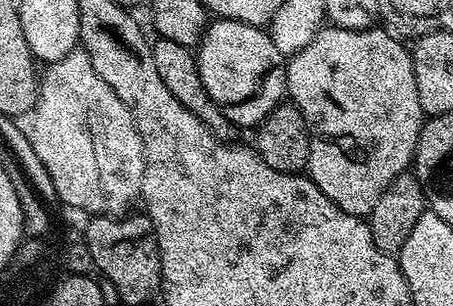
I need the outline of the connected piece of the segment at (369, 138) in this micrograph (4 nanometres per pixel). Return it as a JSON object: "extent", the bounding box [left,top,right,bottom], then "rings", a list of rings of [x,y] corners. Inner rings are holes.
{"extent":[287,27,425,218],"rings":[[[324,27],[319,30],[318,35],[309,43],[309,47],[305,47],[301,52],[294,54],[290,58],[291,61],[287,65],[287,93],[289,96],[290,104],[296,105],[303,117],[321,117],[319,121],[325,125],[327,121],[333,123],[335,127],[331,127],[335,133],[355,133],[353,139],[357,141],[355,145],[351,145],[351,149],[355,149],[357,157],[355,157],[355,163],[349,163],[349,165],[327,165],[323,163],[321,157],[317,157],[317,151],[309,151],[309,159],[307,160],[306,172],[309,174],[312,183],[325,194],[328,199],[333,203],[337,203],[337,207],[341,207],[341,211],[345,211],[349,215],[354,217],[366,218],[373,211],[373,207],[377,203],[377,199],[381,199],[383,192],[389,187],[389,183],[393,183],[393,179],[397,179],[397,175],[408,172],[409,166],[415,159],[415,148],[419,142],[419,133],[423,130],[423,123],[425,120],[425,114],[421,107],[421,99],[417,95],[417,79],[415,78],[415,72],[413,71],[413,63],[411,62],[411,54],[408,46],[403,46],[397,38],[394,37],[394,32],[386,33],[382,27],[376,27],[373,29],[362,29],[361,31],[353,31],[352,29],[337,29],[334,27]]]}

